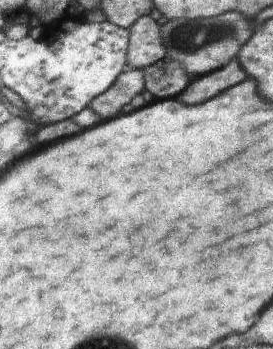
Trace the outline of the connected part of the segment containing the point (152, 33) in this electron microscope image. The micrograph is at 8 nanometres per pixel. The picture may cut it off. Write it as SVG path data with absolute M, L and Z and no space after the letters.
M151 16L138 19L129 27L130 48L127 51L128 69L143 70L164 57L164 44L158 22Z

